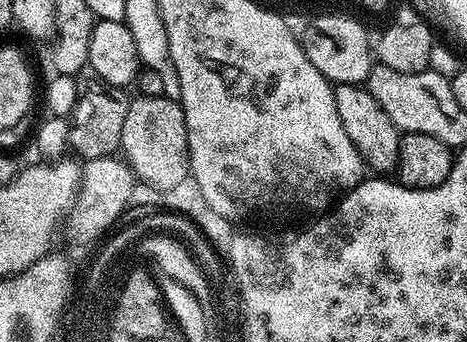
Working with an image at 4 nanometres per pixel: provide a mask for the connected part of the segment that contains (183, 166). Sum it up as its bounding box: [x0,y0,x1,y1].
[122,95,190,187]

